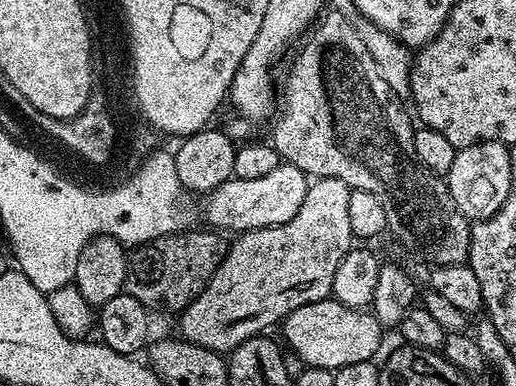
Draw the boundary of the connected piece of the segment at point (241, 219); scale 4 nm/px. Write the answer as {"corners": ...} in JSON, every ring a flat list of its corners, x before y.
{"corners":[[280,161,273,172,259,177,258,180,241,180,232,176,225,184,210,191,202,199,203,214,212,222,210,225,220,231,242,232,285,224,285,220,293,220,293,216,297,216,297,208,301,208,301,200,305,200,308,185,308,175,303,174,301,168]]}

